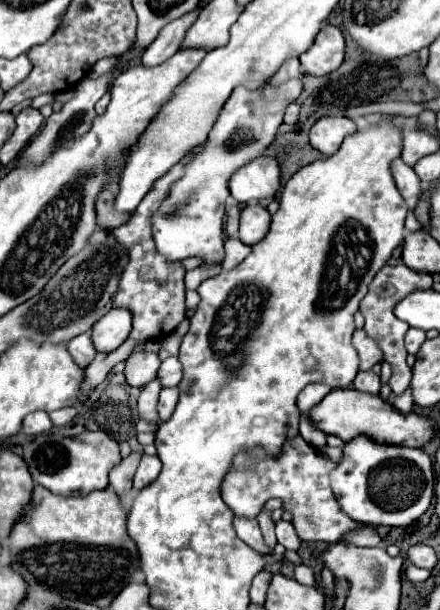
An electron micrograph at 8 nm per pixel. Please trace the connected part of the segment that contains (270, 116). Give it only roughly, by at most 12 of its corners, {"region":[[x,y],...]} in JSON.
{"region":[[300,79],[234,89],[152,217],[158,253],[222,261],[226,181],[256,159]]}

